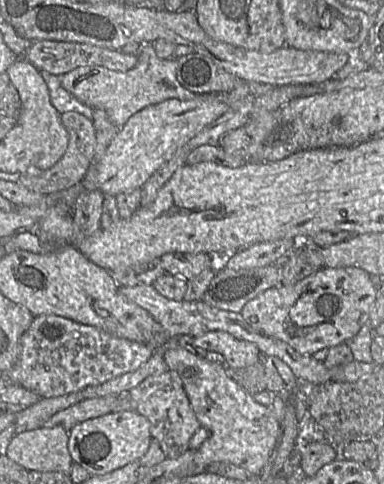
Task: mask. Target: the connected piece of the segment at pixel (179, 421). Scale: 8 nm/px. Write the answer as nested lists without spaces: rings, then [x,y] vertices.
[[[167,371],[145,378],[128,394],[136,402],[135,412],[150,422],[152,439],[157,440],[167,459],[175,459],[189,450],[189,442],[201,425],[192,410],[189,399],[177,373]]]

